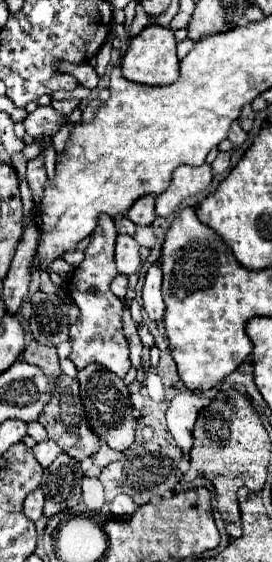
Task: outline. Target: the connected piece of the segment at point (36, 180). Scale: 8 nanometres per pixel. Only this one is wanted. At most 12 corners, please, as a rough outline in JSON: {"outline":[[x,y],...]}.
{"outline":[[43,156],[27,162],[33,202],[43,196],[47,182]]}

